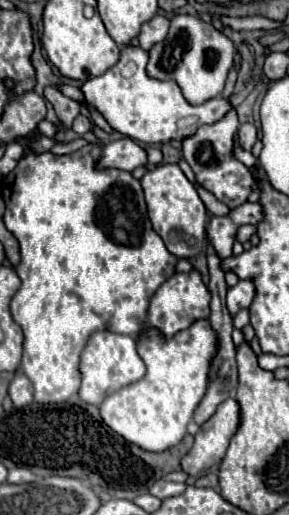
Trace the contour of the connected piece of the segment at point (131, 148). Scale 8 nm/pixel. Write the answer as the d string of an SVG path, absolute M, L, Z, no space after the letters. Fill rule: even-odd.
M123 137L119 141L113 141L109 145L103 145L101 159L97 161L97 169L133 171L135 167L141 167L145 163L147 163L145 149L141 149L129 137Z

